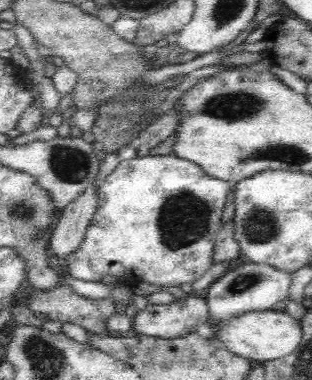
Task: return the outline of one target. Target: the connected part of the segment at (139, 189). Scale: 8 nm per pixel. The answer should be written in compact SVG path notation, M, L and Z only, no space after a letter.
M174 154L168 156L145 156L133 158L132 160L122 161L116 168L107 176L103 185L99 187L98 206L88 230L83 236L83 242L69 252L69 256L65 257L66 270L77 280L85 282L102 282L106 276L113 276L118 282L145 282L149 285L160 287L180 287L184 284L192 284L201 279L203 274L209 270L214 262L214 246L216 236L222 228L222 217L225 200L230 192L230 185L223 180L217 180L205 174L205 172L193 162L183 158L178 158Z

